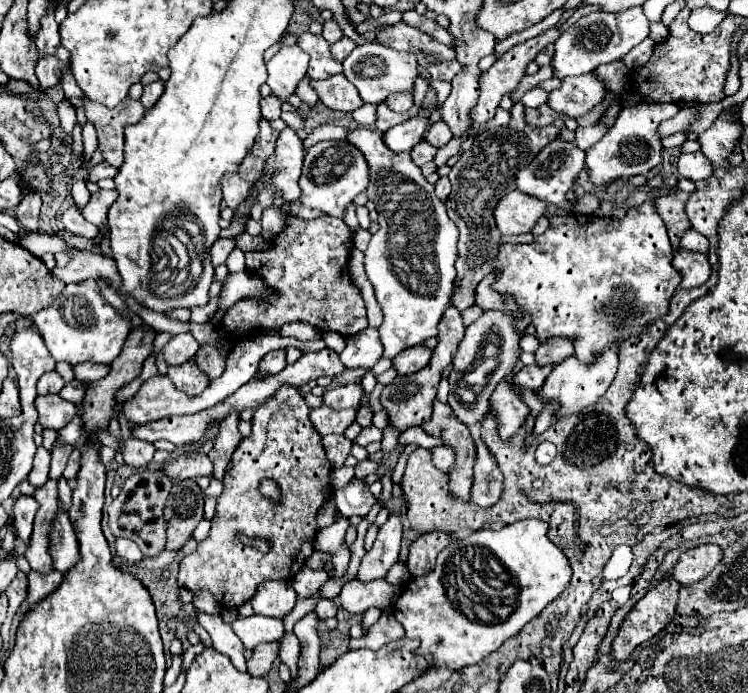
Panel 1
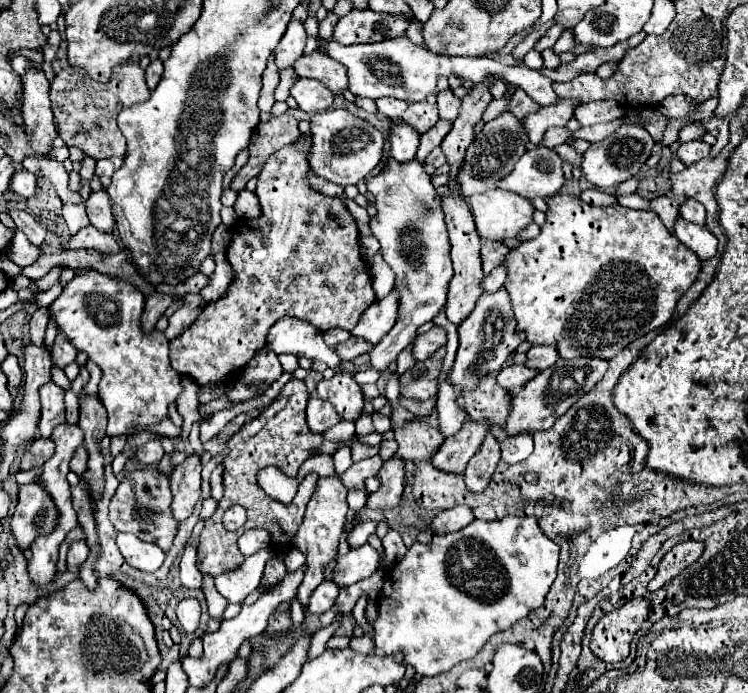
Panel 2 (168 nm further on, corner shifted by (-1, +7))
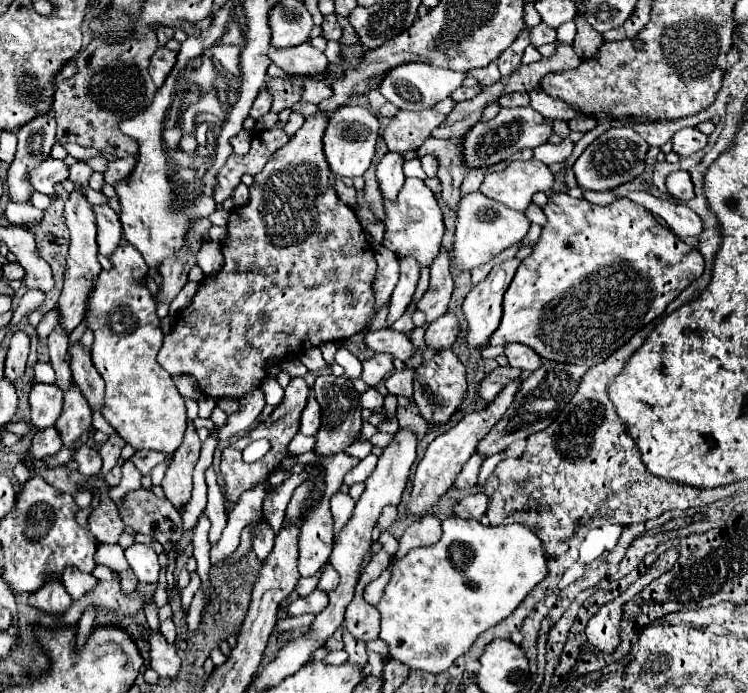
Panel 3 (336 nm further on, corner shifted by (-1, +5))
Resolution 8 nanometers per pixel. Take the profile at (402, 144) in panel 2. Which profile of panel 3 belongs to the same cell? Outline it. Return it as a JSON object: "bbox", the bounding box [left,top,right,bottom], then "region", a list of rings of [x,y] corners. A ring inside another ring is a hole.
{"bbox":[376,151,404,199],"region":[[[396,151],[386,153],[378,165],[376,177],[380,183],[380,191],[386,199],[394,199],[398,195],[400,187],[404,185],[402,165],[404,165],[404,157],[402,157],[402,153],[396,153]]]}

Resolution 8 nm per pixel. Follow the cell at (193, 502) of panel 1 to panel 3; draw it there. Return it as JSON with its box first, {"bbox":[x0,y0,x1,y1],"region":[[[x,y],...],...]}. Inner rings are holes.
{"bbox":[162,421,200,509],"region":[[[188,421],[188,429],[184,435],[182,445],[174,451],[170,467],[166,469],[166,477],[162,479],[162,489],[168,501],[180,509],[192,497],[192,471],[200,455],[200,439],[192,421]]]}

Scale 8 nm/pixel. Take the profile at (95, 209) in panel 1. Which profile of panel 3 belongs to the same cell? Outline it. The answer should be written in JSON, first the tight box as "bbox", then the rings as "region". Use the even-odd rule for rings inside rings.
{"bbox":[92,203,122,257],"region":[[[108,203],[94,205],[92,211],[96,215],[96,227],[98,227],[96,241],[98,241],[100,253],[108,257],[118,247],[120,235],[122,235],[122,225],[118,219],[118,213]]]}

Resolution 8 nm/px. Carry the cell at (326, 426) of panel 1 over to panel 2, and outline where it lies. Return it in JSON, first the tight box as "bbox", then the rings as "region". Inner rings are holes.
{"bbox":[306,397,340,433],"region":[[[310,397],[308,399],[308,407],[306,407],[306,423],[310,427],[310,431],[314,433],[324,433],[326,429],[334,427],[340,421],[338,413],[334,411],[334,407],[330,407],[330,403],[322,401],[320,397]]]}

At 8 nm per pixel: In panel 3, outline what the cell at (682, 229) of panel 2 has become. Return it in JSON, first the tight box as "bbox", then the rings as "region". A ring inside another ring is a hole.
{"bbox":[628,191,702,245],"region":[[[632,191],[628,193],[628,199],[646,207],[652,215],[658,215],[666,221],[666,225],[680,237],[680,239],[692,239],[694,245],[698,245],[698,237],[702,235],[702,219],[688,209],[686,205],[678,201],[664,201],[660,197],[654,197],[644,191]]]}

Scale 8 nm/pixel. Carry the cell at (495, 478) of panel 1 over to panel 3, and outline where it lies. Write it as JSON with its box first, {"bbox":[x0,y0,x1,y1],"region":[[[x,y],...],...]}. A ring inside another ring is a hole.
{"bbox":[454,453,486,489],"region":[[[474,453],[474,455],[468,459],[468,463],[464,465],[464,469],[460,471],[460,475],[456,477],[454,487],[460,487],[460,489],[470,489],[470,487],[478,485],[478,473],[480,473],[480,467],[482,467],[484,459],[486,459],[484,455]]]}

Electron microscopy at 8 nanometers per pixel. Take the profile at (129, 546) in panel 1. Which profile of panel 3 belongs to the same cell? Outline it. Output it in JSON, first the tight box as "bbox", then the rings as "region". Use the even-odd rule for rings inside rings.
{"bbox":[126,543,160,583],"region":[[[134,543],[126,549],[126,559],[128,559],[130,569],[138,577],[138,581],[144,581],[144,583],[156,583],[158,581],[160,563],[158,563],[158,557],[156,557],[152,547]]]}

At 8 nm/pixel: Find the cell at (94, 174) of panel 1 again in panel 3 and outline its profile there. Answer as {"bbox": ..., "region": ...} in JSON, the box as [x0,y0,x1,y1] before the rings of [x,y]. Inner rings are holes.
{"bbox":[104,157,136,185],"region":[[[126,157],[126,159],[110,161],[110,163],[108,163],[108,169],[104,171],[104,179],[106,179],[106,183],[114,185],[116,181],[128,177],[128,171],[134,167],[134,161],[136,161],[136,157]]]}

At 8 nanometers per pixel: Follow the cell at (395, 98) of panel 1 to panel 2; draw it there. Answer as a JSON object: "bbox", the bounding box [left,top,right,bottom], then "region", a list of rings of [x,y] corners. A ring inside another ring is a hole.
{"bbox":[376,97,408,119],"region":[[[382,97],[382,99],[376,99],[376,107],[378,107],[378,111],[380,111],[382,115],[398,119],[398,117],[406,111],[408,103],[406,103],[406,101],[398,101],[398,99],[394,99],[394,97]]]}

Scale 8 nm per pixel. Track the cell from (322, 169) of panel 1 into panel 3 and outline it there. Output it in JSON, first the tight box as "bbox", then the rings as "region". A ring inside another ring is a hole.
{"bbox":[324,105,380,177],"region":[[[344,105],[338,107],[334,113],[328,113],[328,127],[326,127],[326,139],[324,139],[324,153],[326,161],[330,165],[330,171],[340,177],[362,177],[376,153],[376,141],[378,141],[378,129],[380,123],[376,115],[372,115],[366,107],[360,105]]]}

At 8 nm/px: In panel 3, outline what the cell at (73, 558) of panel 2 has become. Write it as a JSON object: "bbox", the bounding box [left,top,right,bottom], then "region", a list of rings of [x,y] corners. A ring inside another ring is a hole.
{"bbox":[60,567,96,601],"region":[[[74,567],[64,569],[62,575],[60,575],[60,579],[62,579],[66,591],[70,593],[70,597],[72,597],[74,601],[80,599],[86,591],[90,591],[90,589],[94,587],[94,583],[96,583],[96,579],[94,579],[90,573],[84,573],[84,571],[74,569]]]}

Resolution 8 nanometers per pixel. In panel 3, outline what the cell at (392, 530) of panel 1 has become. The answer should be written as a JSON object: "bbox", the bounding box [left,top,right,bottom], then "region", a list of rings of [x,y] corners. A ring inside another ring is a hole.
{"bbox":[318,565,338,593],"region":[[[326,565],[322,571],[322,577],[318,581],[318,589],[330,593],[332,589],[336,589],[336,585],[338,585],[338,571],[332,565]]]}

